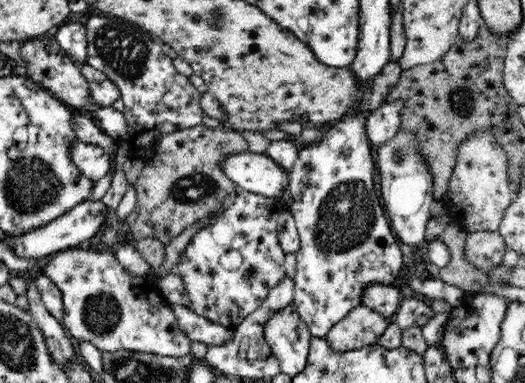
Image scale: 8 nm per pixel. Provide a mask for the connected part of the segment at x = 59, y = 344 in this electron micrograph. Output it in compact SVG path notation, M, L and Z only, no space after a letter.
M35 280L27 283L26 296L29 302L29 312L33 315L37 326L41 329L51 357L56 364L64 366L66 363L77 363L73 346L57 320L43 304L41 293L35 285Z

